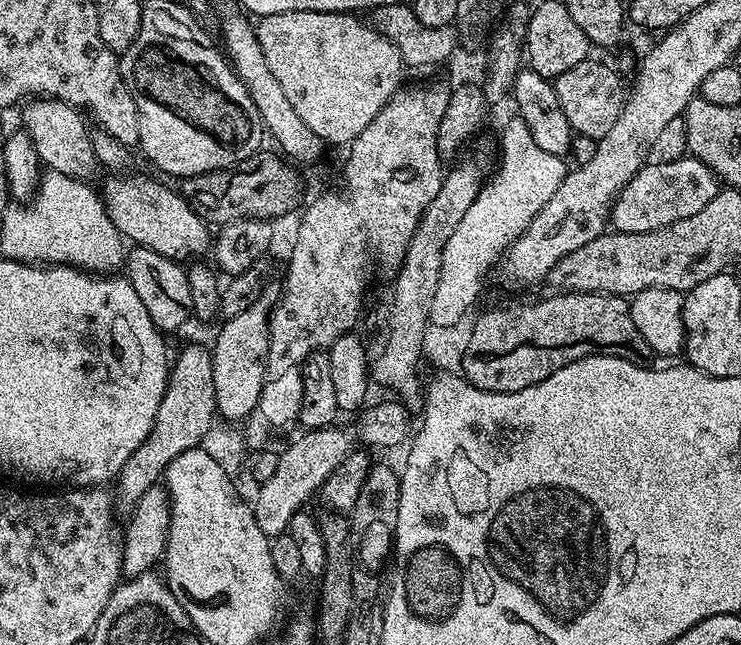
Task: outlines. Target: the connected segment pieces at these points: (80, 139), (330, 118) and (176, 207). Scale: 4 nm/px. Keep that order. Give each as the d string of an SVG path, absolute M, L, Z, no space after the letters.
M51 98L31 99L23 105L23 108L22 128L33 142L39 163L58 174L66 174L75 180L92 182L96 172L98 173L98 165L92 145L92 132L84 126L80 118L81 109Z
M290 10L286 14L261 16L254 27L259 46L266 58L266 65L286 92L290 105L303 122L329 145L351 144L386 106L386 102L401 87L402 61L394 42L390 42L371 23L359 20L350 12L315 12Z
M131 176L108 178L112 180L105 182L104 192L102 188L104 208L121 237L133 245L149 248L177 262L203 257L200 255L204 251L207 253L210 248L210 228L205 220L185 202L175 187L167 188L166 185L159 184L156 180L147 180L144 176Z

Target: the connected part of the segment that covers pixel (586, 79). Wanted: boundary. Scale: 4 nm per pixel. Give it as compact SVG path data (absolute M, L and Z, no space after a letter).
M589 58L566 70L566 74L556 77L554 83L558 102L562 102L562 110L566 114L566 122L570 122L575 135L598 141L610 131L614 122L618 122L624 108L626 88L620 85L620 78L610 65Z

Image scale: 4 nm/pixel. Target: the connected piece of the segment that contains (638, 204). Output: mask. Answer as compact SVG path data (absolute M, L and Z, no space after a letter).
M691 154L674 162L645 163L612 201L611 227L617 232L657 232L662 226L670 226L670 222L698 214L721 187L718 177Z

